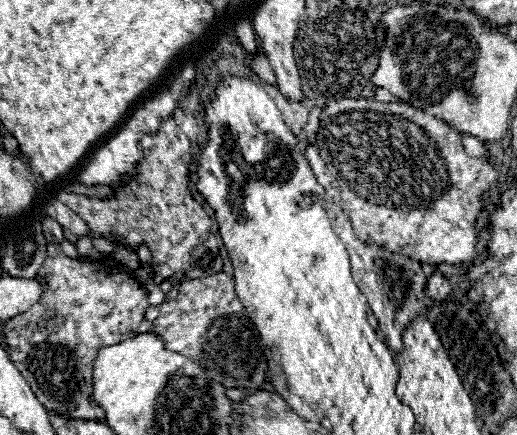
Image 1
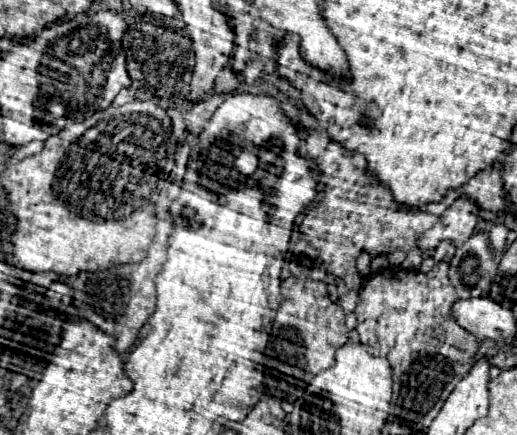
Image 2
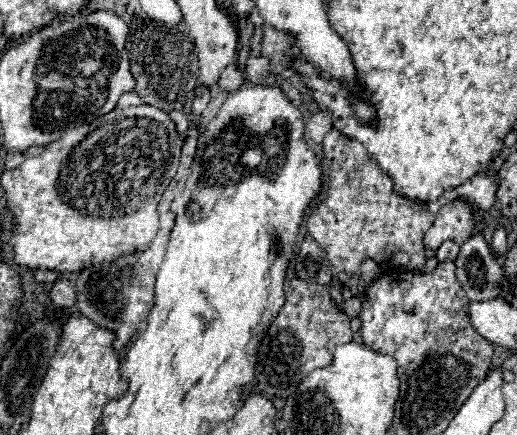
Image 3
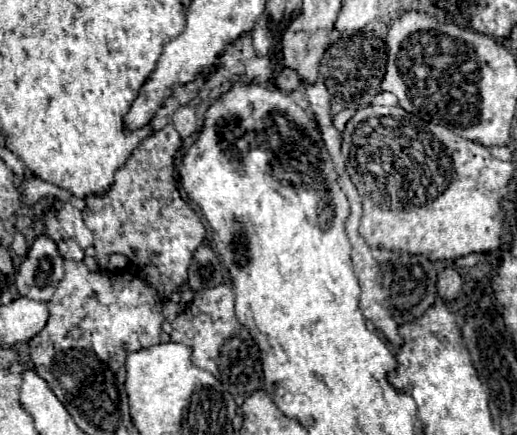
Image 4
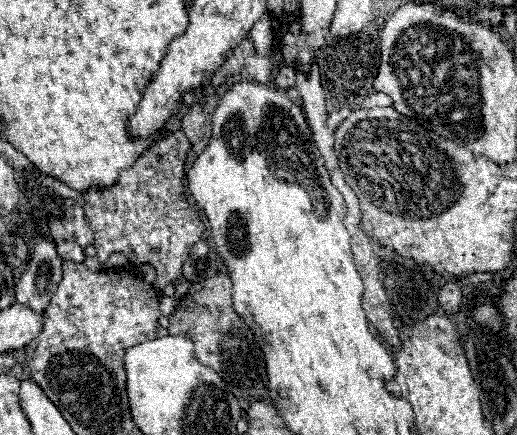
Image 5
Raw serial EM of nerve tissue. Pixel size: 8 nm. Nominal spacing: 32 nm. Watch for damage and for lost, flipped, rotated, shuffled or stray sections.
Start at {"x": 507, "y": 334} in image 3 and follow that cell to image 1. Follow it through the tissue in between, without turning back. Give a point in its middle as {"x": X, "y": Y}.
{"x": 8, "y": 297}

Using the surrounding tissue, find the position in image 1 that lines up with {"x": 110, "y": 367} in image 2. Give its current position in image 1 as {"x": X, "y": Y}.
{"x": 407, "y": 371}

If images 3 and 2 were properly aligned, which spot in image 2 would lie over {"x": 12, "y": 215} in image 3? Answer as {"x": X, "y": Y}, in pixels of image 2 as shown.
{"x": 8, "y": 216}

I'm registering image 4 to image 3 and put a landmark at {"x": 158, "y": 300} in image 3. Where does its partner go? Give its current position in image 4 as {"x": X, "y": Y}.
{"x": 355, "y": 303}

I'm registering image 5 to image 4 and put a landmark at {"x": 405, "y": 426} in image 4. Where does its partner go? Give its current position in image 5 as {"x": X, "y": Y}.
{"x": 403, "y": 432}

